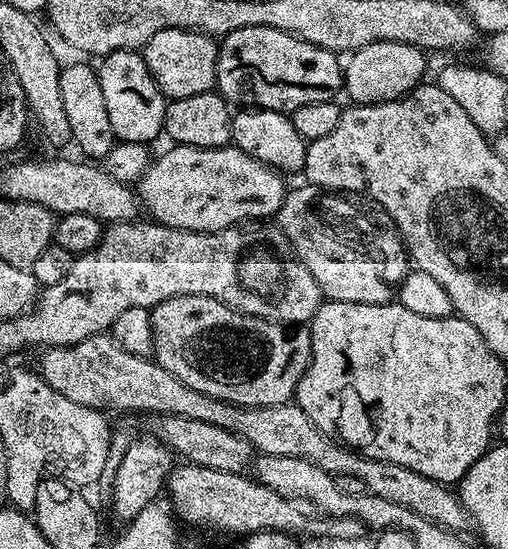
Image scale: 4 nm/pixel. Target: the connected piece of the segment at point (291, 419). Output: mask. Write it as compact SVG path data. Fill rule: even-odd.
M111 332L90 335L90 339L82 339L82 343L66 347L48 347L40 355L38 372L44 382L54 387L58 395L66 395L66 399L82 407L101 411L117 409L120 413L156 413L155 415L182 415L186 419L202 419L202 423L214 423L214 427L222 427L246 439L257 454L306 459L306 463L314 463L314 467L331 473L335 478L354 475L362 479L365 490L375 497L390 499L390 503L410 507L410 511L438 522L443 529L464 531L467 525L469 528L468 512L455 490L434 479L426 479L426 475L418 475L418 471L410 471L410 467L386 463L382 459L370 459L340 444L336 438L323 433L312 422L310 415L302 411L300 405L289 403L248 407L202 395L202 391L194 391L194 387L186 387L182 379L170 375L170 371L166 371L166 367L162 367L155 359L130 355L130 351L126 351L112 338Z

